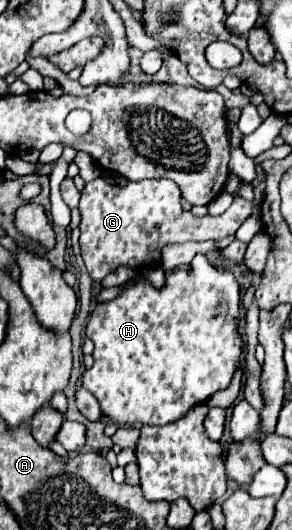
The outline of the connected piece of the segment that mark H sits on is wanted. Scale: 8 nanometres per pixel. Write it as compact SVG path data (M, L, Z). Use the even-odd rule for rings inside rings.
M203 258L203 262L199 266L191 266L189 270L173 270L173 272L169 272L167 274L167 280L165 280L165 286L161 290L155 290L149 284L149 280L141 280L141 282L137 282L133 286L127 286L117 298L113 298L109 302L97 304L97 308L91 312L89 322L87 322L87 328L85 328L85 334L95 344L95 350L93 350L95 364L93 364L93 368L85 370L81 382L83 382L83 388L87 388L99 400L101 412L111 422L115 422L119 426L133 426L137 422L141 422L141 424L169 424L169 422L179 420L191 406L205 402L211 394L215 394L217 390L223 390L225 386L229 386L235 368L241 364L241 346L243 346L241 336L237 332L239 302L241 302L239 300L239 284L237 284L237 280L231 282L231 276L233 276L231 272L217 270L217 268L213 268L207 262L207 258Z

